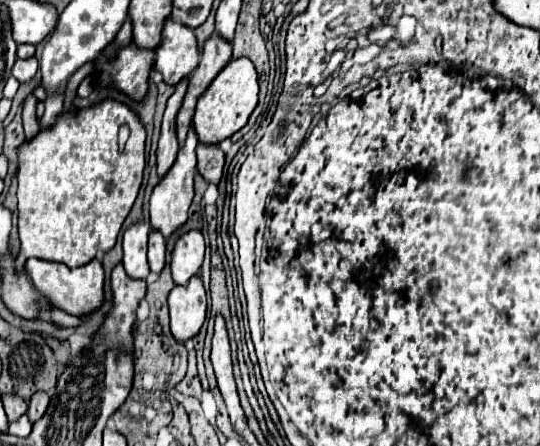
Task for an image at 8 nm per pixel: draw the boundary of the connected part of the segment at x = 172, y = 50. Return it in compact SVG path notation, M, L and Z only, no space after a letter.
M168 17L162 29L162 41L154 49L154 55L154 69L162 73L168 85L176 85L198 65L198 43L194 31Z

